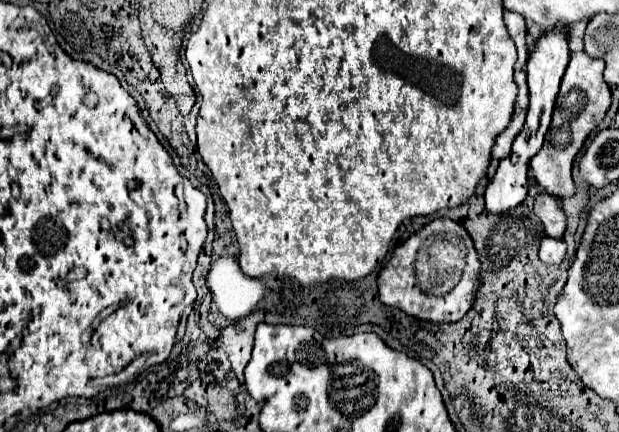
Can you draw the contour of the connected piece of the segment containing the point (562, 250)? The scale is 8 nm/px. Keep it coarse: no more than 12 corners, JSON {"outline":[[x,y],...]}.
{"outline":[[542,238],[538,256],[544,264],[560,264],[564,240]]}

